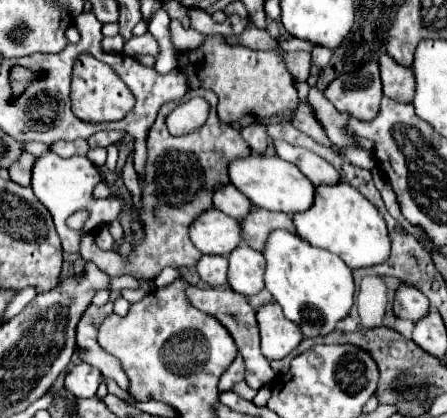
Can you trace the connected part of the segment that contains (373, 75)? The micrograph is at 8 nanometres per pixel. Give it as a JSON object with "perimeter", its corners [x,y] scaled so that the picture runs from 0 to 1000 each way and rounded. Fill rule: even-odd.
{"perimeter":[[[821,148],[785,177],[754,182],[732,206],[727,230],[758,268],[776,268],[799,287],[834,287],[857,234],[843,148]]]}

